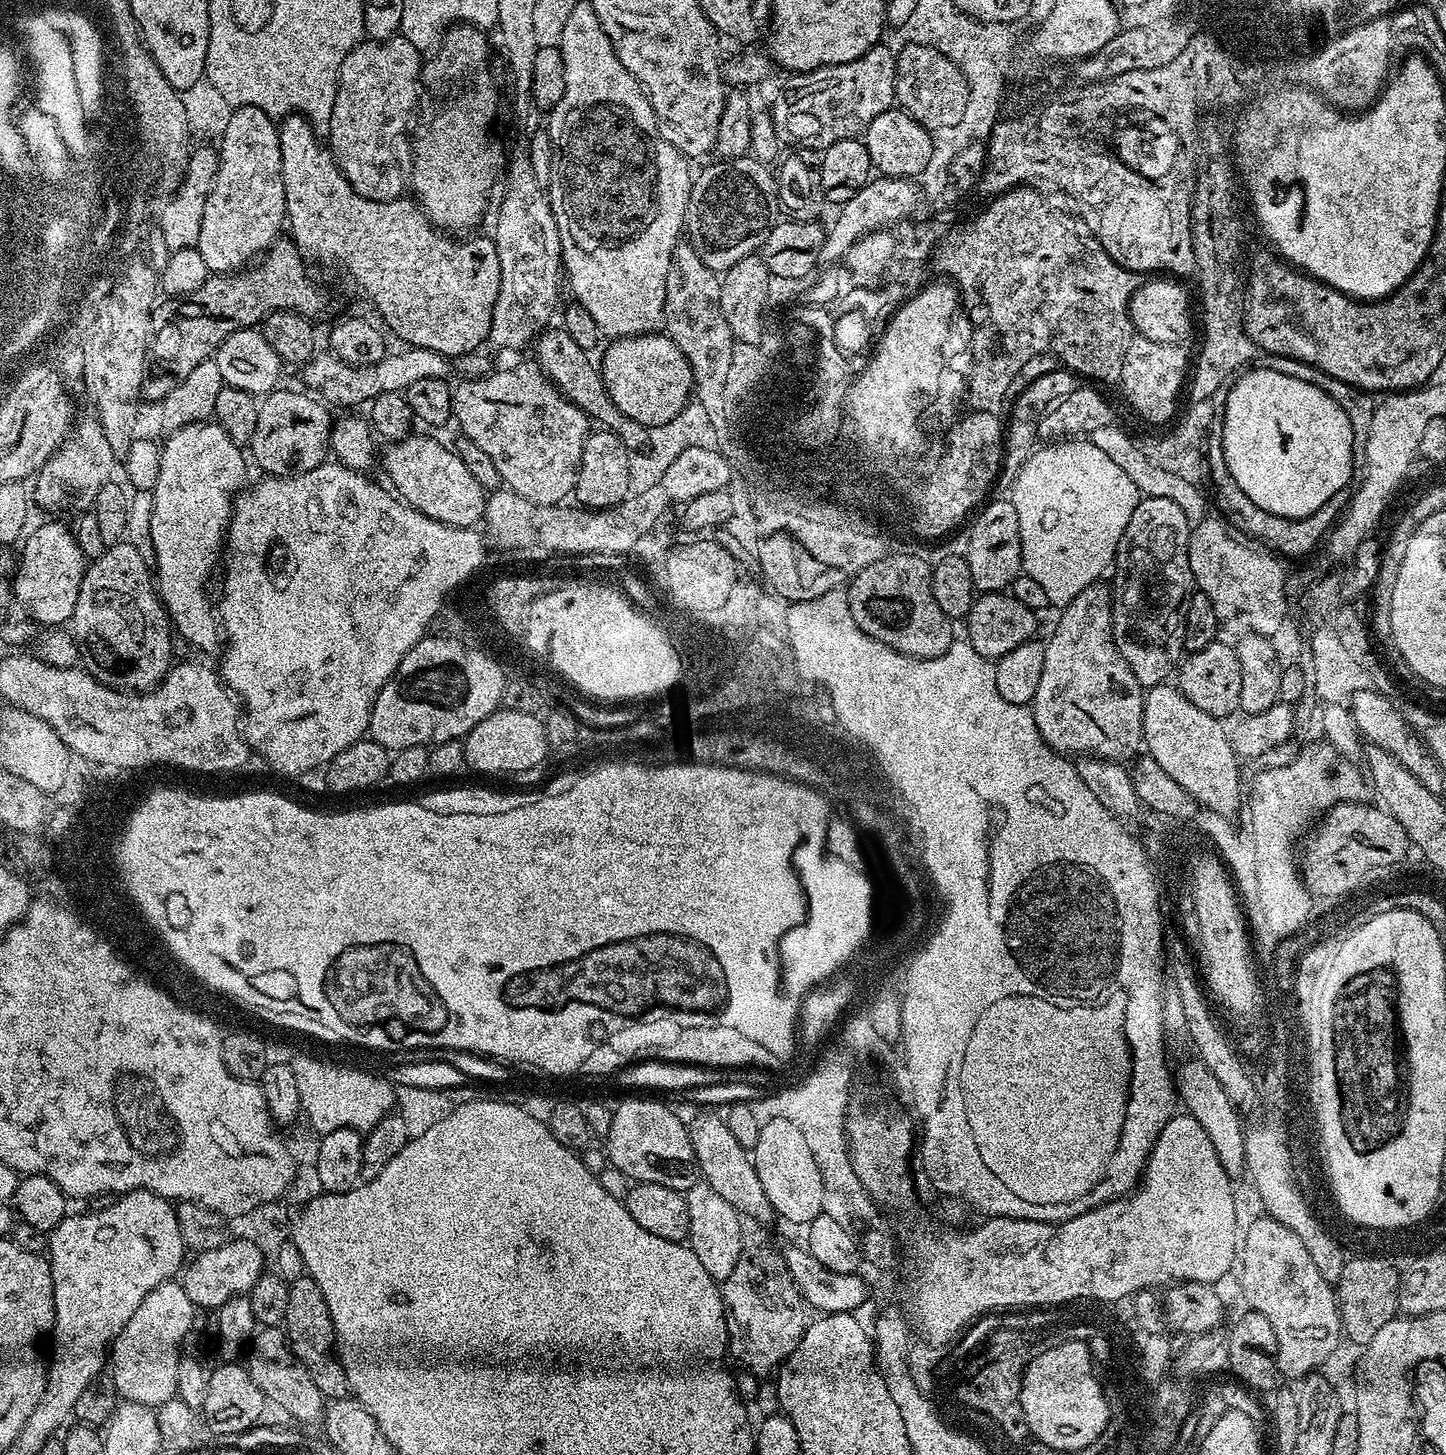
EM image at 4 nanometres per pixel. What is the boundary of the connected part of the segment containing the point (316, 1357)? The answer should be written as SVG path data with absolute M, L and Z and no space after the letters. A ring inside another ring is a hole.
M303 1274L288 1284L288 1290L289 1302L286 1305L282 1331L288 1338L288 1345L292 1348L293 1354L306 1366L325 1401L349 1399L350 1389L346 1370L336 1354L336 1335L330 1322L330 1310L326 1310L326 1298L322 1298L318 1282Z

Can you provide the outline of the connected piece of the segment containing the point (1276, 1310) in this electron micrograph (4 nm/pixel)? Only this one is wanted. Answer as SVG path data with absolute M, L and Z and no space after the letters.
M1261 1215L1261 1220L1256 1220L1248 1228L1248 1233L1243 1233L1242 1236L1242 1251L1238 1256L1238 1272L1240 1268L1240 1288L1244 1291L1244 1300L1249 1309L1258 1314L1264 1314L1266 1319L1274 1328L1274 1338L1277 1342L1276 1348L1276 1371L1281 1377L1284 1376L1288 1380L1296 1380L1295 1382L1303 1381L1305 1376L1317 1371L1323 1361L1324 1356L1329 1350L1334 1350L1341 1347L1342 1344L1342 1329L1340 1327L1340 1306L1336 1303L1336 1293L1333 1285L1324 1281L1322 1274L1318 1274L1318 1266L1314 1266L1313 1260L1310 1258L1310 1253L1306 1250L1306 1246L1302 1246L1302 1238L1298 1238L1298 1234L1294 1234L1294 1230L1290 1230L1286 1226L1282 1226L1282 1222L1273 1220L1271 1216Z

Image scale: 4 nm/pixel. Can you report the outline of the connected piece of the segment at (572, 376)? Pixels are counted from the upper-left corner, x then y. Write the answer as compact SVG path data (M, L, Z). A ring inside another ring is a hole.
M548 328L538 336L534 344L536 348L535 361L540 365L546 377L568 400L583 410L593 421L598 420L599 425L606 426L610 416L620 416L620 411L613 404L604 380L600 376L599 367L590 360L591 355L582 350L574 338L566 334L563 328Z

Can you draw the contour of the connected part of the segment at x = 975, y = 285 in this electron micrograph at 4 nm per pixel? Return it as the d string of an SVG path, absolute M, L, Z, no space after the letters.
M1017 186L1011 188L1009 192L1001 192L999 196L991 197L987 201L988 205L977 216L972 216L968 221L964 220L952 228L936 245L930 257L931 263L936 263L937 270L944 275L941 277L951 278L954 281L959 299L962 301L963 311L964 308L968 311L968 320L972 323L973 328L972 352L976 355L976 360L971 361L970 364L970 368L976 372L976 376L968 372L972 378L972 400L976 400L976 404L980 404L980 408L988 408L988 411L1000 411L1004 405L1011 408L1019 396L1039 376L1057 371L1060 365L1073 374L1079 374L1084 380L1085 378L1096 380L1104 385L1107 380L1112 380L1112 377L1119 372L1120 358L1124 355L1124 349L1128 344L1129 326L1125 309L1128 307L1132 293L1138 287L1137 273L1129 272L1118 262L1114 262L1114 258L1110 258L1110 254L1103 249L1101 241L1093 236L1075 215L1067 216L1062 209L1055 208L1042 193L1035 191L1040 190L1032 186Z

